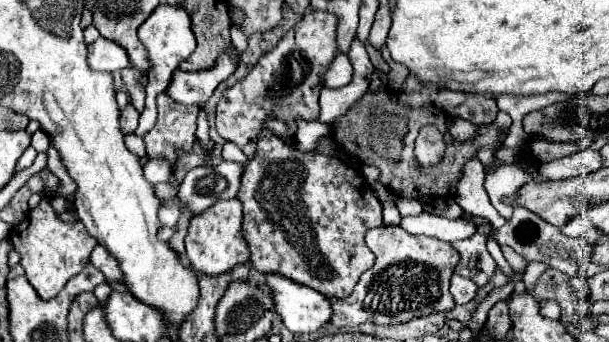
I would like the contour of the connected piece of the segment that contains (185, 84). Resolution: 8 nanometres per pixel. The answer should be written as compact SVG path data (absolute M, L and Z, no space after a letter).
M224 51L224 55L220 55L220 63L216 63L216 67L210 67L208 71L190 73L176 69L166 93L174 101L184 105L204 105L218 87L218 83L222 83L234 73L236 65L238 63L232 63L232 55Z

